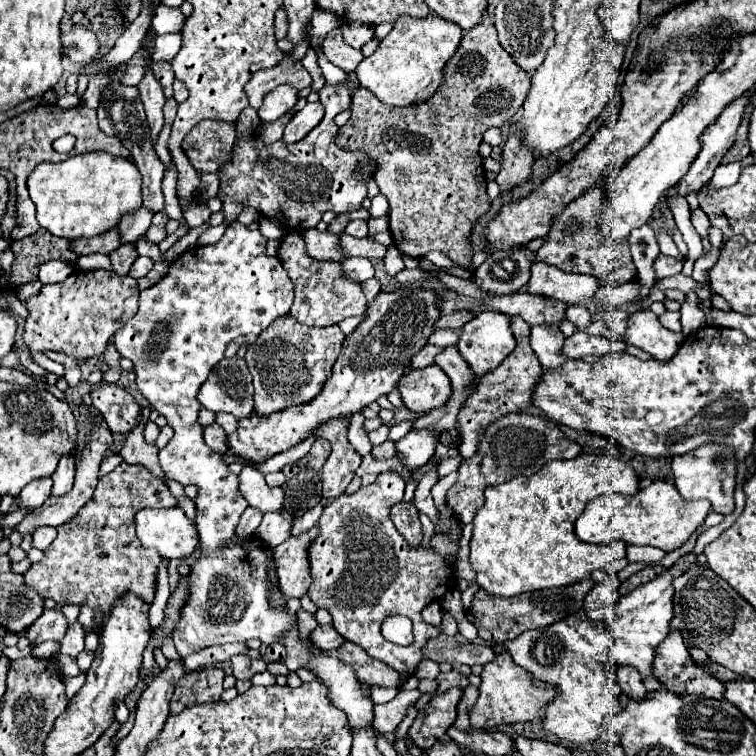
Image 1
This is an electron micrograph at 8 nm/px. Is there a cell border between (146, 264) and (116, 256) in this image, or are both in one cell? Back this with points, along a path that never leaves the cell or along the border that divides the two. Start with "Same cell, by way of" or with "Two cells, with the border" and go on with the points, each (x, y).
Two cells, with the border (128, 274), (128, 271), (132, 268), (134, 261), (136, 261), (136, 259), (139, 256)

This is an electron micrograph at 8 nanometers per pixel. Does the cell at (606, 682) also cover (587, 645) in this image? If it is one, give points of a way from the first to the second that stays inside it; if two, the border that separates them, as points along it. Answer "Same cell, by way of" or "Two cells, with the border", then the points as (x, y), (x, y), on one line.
Same cell, by way of (594, 665)

